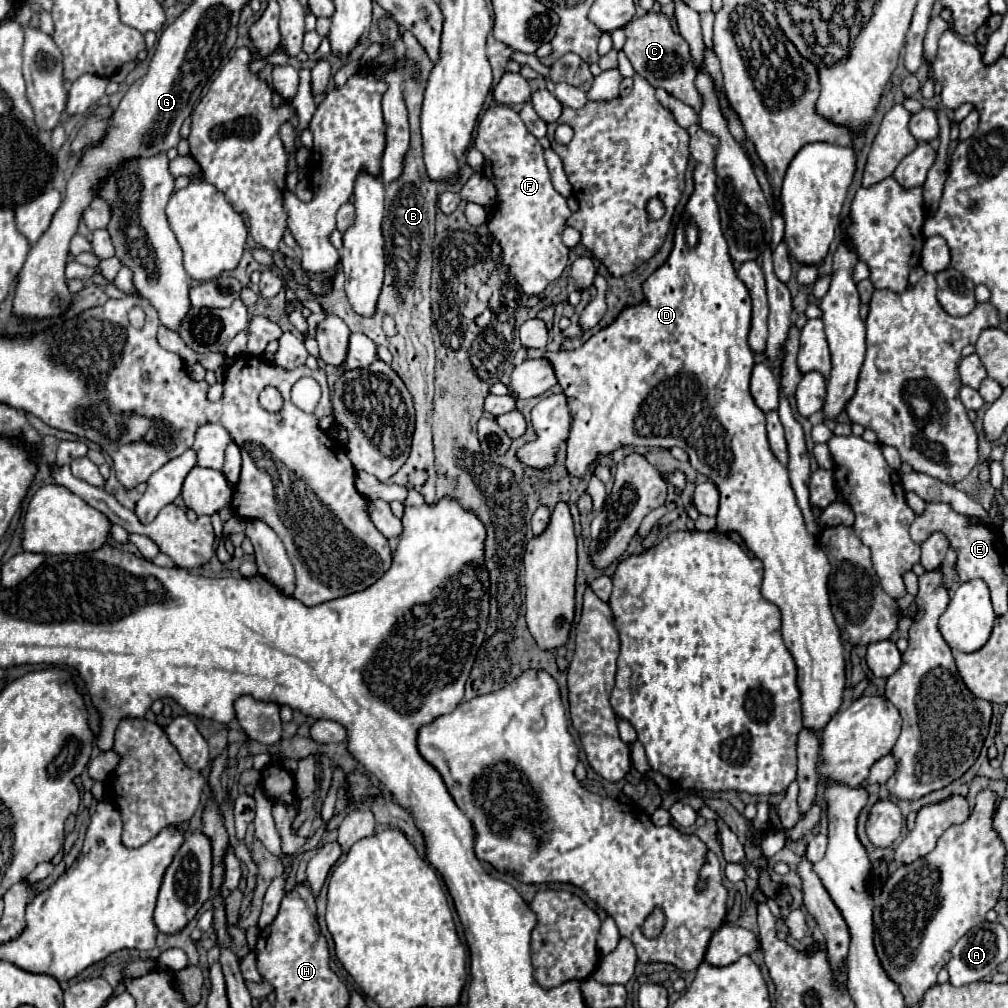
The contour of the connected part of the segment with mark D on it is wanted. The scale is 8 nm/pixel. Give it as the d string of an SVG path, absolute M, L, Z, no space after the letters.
M700 124L690 126L688 134L690 154L696 160L694 194L676 226L670 258L644 282L646 302L626 308L614 324L594 334L578 350L544 352L542 358L550 358L556 380L568 398L572 426L566 440L566 468L570 474L578 478L584 476L600 454L612 454L620 446L678 446L690 456L692 468L716 484L720 492L716 530L722 534L738 532L748 550L762 560L764 598L780 608L782 638L798 666L796 684L800 688L804 728L812 728L812 732L818 734L842 706L846 686L844 646L828 596L830 562L816 538L806 532L802 512L788 480L788 470L772 454L766 438L764 412L754 404L748 390L754 368L754 354L748 346L752 304L744 282L732 266L728 244L720 228L714 172L718 140L704 132Z

